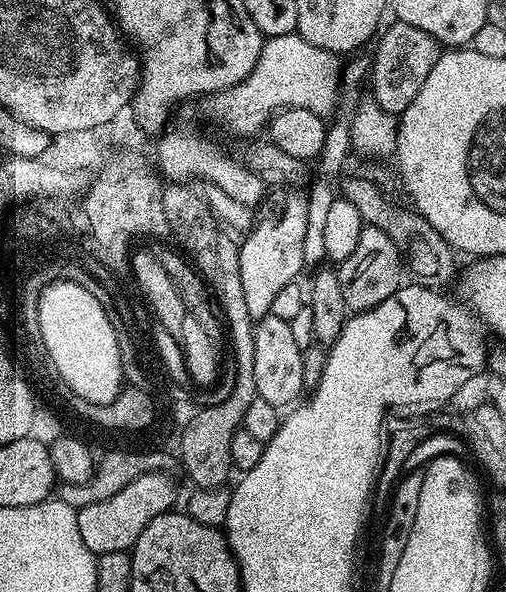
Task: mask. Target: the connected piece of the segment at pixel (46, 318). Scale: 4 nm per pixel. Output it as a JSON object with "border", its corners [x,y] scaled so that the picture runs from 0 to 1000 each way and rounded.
{"border":[[[101,476],[81,486],[75,541],[87,598],[107,611],[132,662],[156,667],[168,681],[223,677],[245,654],[237,590],[221,547],[190,503],[150,478]]]}

